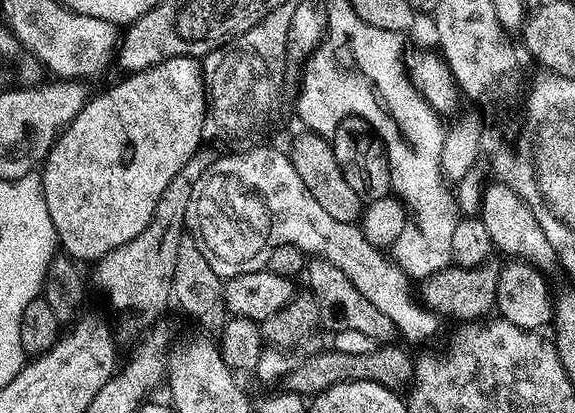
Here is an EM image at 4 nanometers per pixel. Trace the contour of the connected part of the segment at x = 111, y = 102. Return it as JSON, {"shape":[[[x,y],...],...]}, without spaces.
{"shape":[[[196,57],[171,58],[163,64],[146,68],[144,72],[130,73],[123,79],[125,80],[121,81],[120,84],[113,85],[108,92],[103,92],[100,96],[92,95],[88,99],[87,105],[81,110],[81,114],[77,114],[77,118],[73,118],[71,125],[60,132],[59,139],[55,141],[51,152],[41,165],[45,206],[49,206],[49,218],[53,218],[58,247],[75,262],[82,262],[81,260],[98,262],[104,256],[109,255],[114,248],[120,248],[125,246],[127,242],[133,242],[133,238],[137,238],[149,226],[149,222],[157,210],[157,202],[161,202],[161,196],[165,194],[165,190],[173,182],[173,178],[177,178],[179,171],[188,162],[196,159],[197,153],[195,151],[198,150],[199,143],[203,140],[203,120],[205,124],[205,117],[208,115],[209,109],[207,106],[207,87],[203,84],[203,66]]]}

